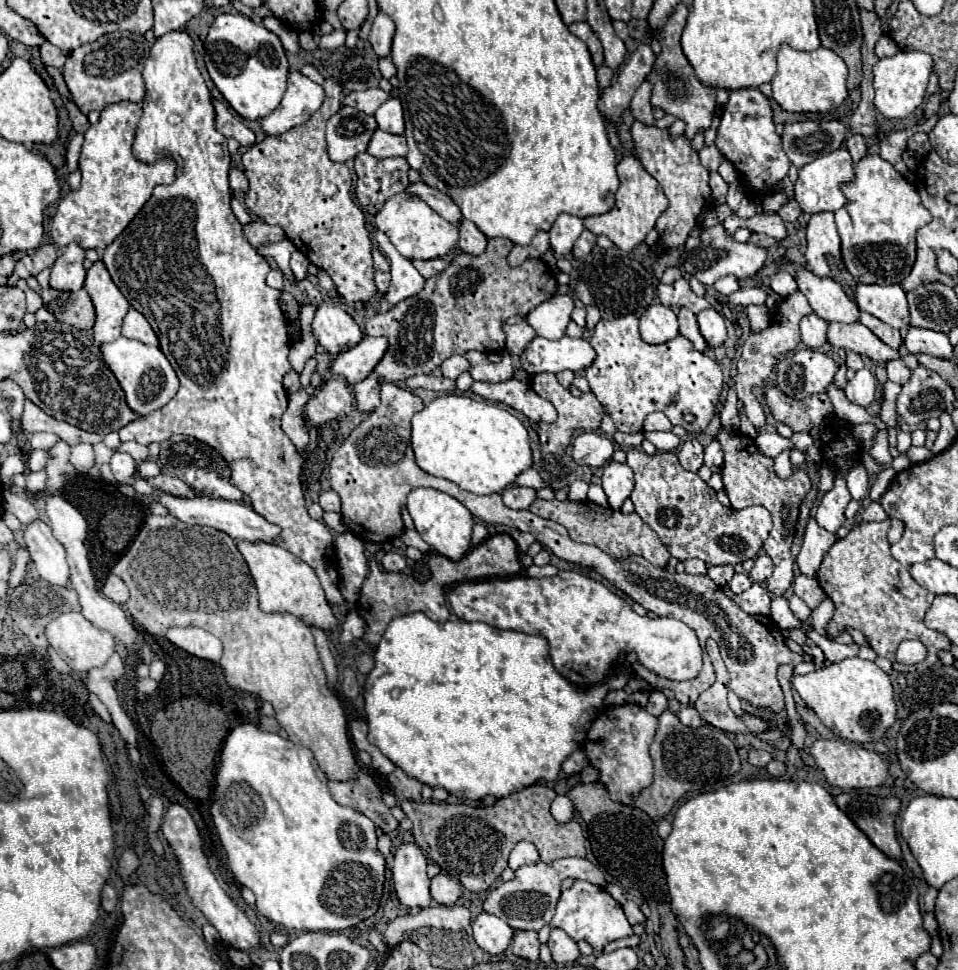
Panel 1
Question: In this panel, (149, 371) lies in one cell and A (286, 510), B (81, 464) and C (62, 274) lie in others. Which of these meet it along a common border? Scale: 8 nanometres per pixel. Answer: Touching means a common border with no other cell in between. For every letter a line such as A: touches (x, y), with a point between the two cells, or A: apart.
A: touches (176, 377)
B: apart
C: apart

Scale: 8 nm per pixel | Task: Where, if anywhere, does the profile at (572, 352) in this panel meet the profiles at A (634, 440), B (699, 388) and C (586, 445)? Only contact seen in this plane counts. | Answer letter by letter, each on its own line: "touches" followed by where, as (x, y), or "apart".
A: apart
B: touches (594, 356)
C: apart

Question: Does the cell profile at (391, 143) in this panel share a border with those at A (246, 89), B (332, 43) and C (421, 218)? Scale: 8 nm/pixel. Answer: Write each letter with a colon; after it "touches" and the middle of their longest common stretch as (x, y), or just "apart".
A: apart
B: apart
C: apart

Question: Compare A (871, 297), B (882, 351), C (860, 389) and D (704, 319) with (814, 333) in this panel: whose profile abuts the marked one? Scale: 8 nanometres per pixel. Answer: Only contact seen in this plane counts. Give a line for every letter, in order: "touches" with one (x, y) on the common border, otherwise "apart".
A: apart
B: touches (826, 332)
C: apart
D: apart

